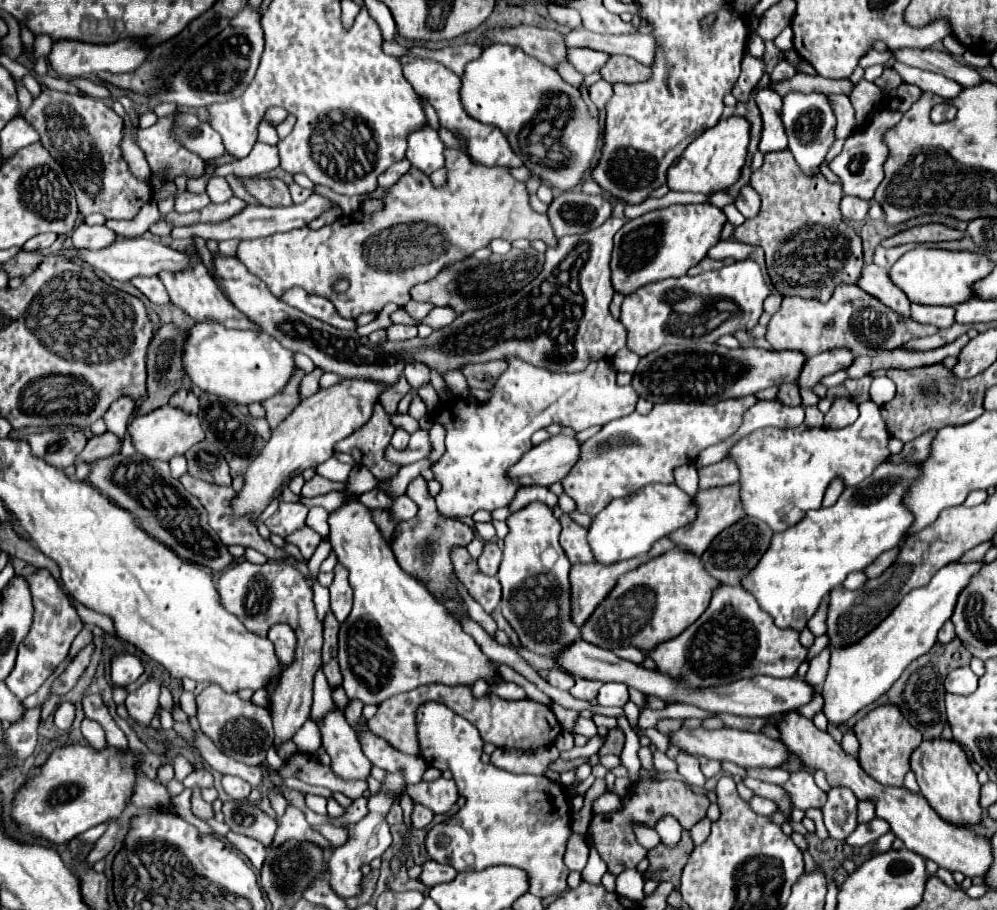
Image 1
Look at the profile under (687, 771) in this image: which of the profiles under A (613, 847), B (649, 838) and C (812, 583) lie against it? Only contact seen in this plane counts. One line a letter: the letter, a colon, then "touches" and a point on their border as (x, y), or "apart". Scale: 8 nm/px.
A: touches (689, 784)
B: apart
C: apart

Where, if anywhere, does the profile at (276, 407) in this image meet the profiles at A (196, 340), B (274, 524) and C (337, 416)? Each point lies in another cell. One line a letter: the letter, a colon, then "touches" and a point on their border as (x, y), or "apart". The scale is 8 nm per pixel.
A: touches (283, 390)
B: apart
C: touches (288, 415)

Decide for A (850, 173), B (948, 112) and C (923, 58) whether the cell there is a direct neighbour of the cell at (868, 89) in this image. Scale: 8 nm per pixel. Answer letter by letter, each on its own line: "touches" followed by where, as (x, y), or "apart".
A: touches (867, 119)
B: apart
C: apart

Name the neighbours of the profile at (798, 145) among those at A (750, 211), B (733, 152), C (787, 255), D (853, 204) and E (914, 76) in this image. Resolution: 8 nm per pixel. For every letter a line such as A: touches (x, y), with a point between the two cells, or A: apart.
A: apart
B: apart
C: touches (798, 163)
D: apart
E: apart

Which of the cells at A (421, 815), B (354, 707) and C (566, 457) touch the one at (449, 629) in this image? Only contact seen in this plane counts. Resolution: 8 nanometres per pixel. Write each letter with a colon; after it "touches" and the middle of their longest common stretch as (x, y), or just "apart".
A: apart
B: touches (358, 700)
C: apart

